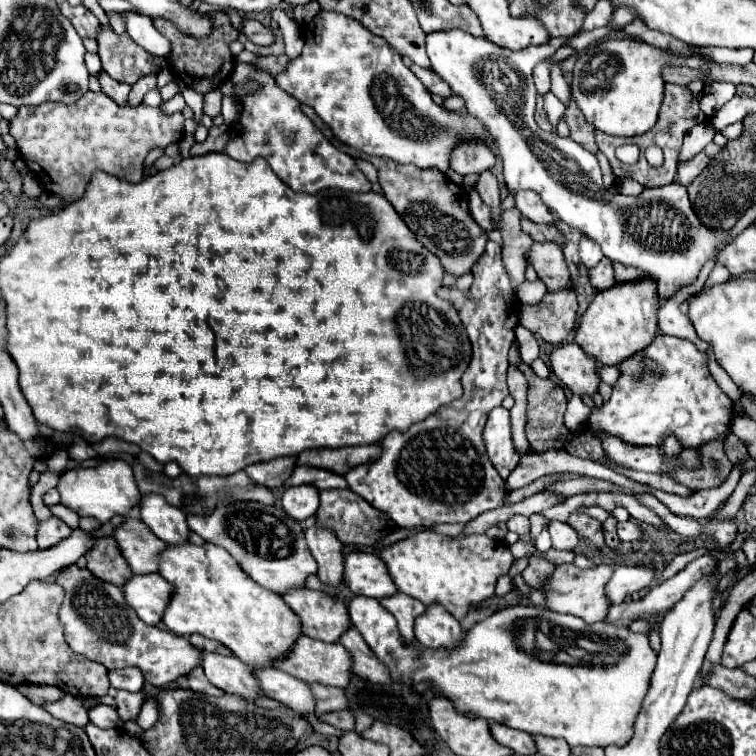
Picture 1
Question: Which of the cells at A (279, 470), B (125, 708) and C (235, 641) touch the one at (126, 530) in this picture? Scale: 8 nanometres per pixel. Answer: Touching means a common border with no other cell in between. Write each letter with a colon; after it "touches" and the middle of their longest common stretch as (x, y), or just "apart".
A: apart
B: apart
C: touches (157, 558)

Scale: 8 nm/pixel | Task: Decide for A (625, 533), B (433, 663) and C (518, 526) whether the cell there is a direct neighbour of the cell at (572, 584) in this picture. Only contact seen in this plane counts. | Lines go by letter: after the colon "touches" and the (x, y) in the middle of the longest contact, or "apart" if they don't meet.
A: apart
B: touches (573, 615)
C: apart

